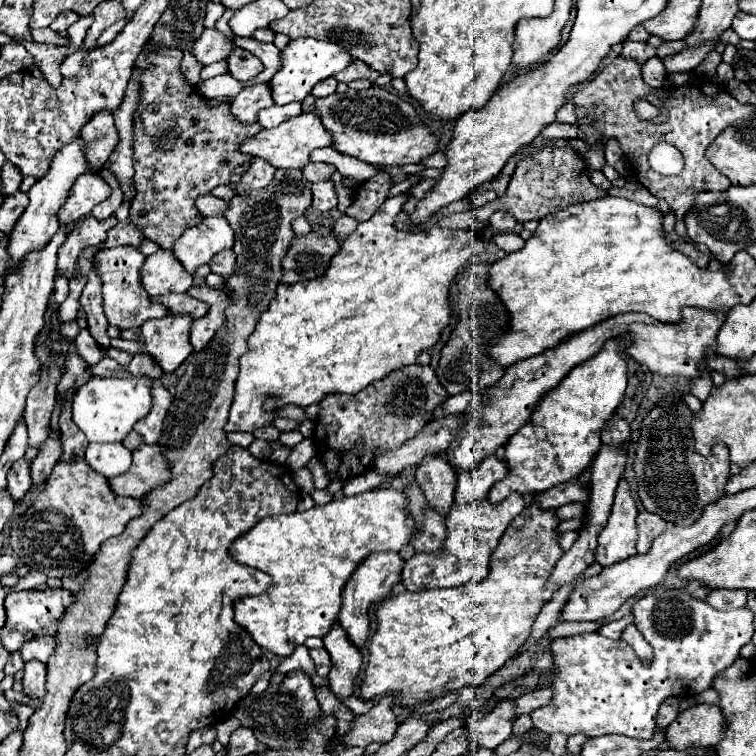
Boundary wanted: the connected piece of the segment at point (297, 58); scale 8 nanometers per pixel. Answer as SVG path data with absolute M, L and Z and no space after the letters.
M297 38L291 40L283 50L281 50L281 68L275 72L275 76L269 80L273 104L283 106L289 102L303 102L303 98L313 90L313 86L343 68L347 68L353 62L353 58L347 54L345 48L341 48L335 42L321 42L315 38Z

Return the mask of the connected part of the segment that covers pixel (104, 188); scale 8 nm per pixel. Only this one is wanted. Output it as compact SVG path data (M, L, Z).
M95 172L81 174L75 180L73 188L69 190L65 204L57 212L59 224L73 224L79 218L85 218L87 214L91 214L93 206L107 200L109 194L111 194L111 188L99 178L99 174Z

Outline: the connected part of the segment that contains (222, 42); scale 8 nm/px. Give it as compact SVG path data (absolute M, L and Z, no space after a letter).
M205 28L203 36L195 42L191 52L197 62L209 66L213 62L225 60L233 48L235 48L233 40L227 40L217 28Z

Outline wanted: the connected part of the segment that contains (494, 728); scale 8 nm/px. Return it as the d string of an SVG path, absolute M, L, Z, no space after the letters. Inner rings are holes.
M499 700L495 708L483 718L469 718L467 736L473 744L495 750L511 736L511 726L515 720L513 700Z

